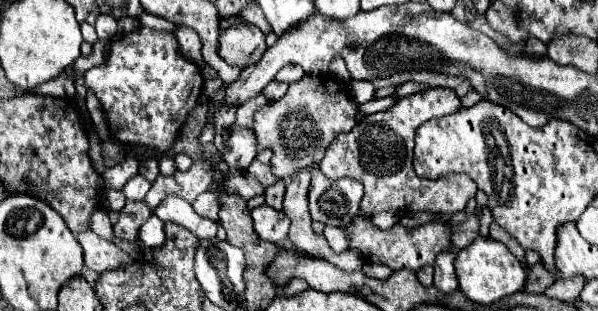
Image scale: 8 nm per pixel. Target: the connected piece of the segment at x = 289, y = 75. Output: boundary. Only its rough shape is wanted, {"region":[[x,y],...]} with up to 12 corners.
{"region":[[284,65],[276,81],[292,83],[304,75],[300,65]]}

